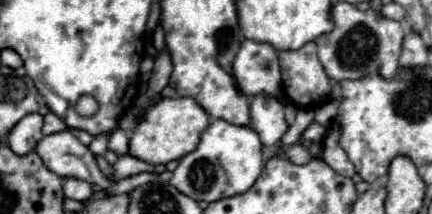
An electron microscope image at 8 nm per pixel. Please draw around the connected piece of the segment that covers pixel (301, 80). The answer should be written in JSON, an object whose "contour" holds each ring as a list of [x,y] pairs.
{"contour":[[[314,42],[294,52],[280,52],[280,70],[284,90],[298,108],[320,106],[328,100],[332,84],[316,56]]]}

